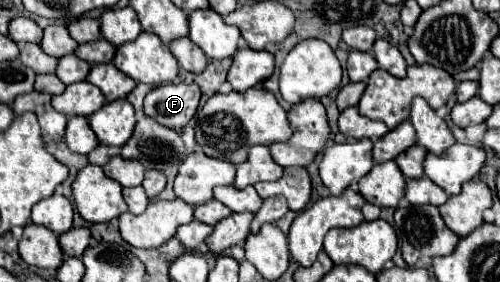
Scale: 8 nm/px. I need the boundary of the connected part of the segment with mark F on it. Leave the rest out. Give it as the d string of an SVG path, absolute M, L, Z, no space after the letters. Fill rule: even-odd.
M163 84L145 96L145 114L163 126L181 130L197 112L201 90L197 84Z

